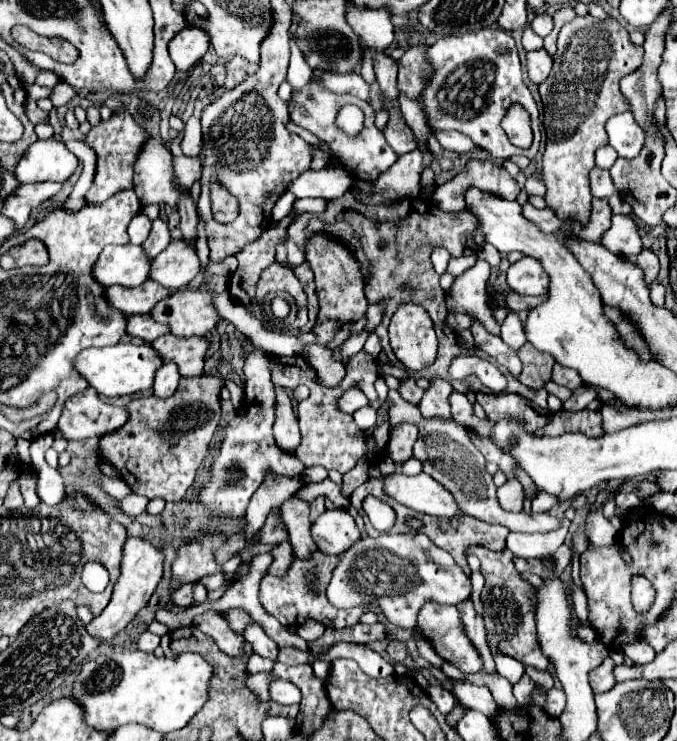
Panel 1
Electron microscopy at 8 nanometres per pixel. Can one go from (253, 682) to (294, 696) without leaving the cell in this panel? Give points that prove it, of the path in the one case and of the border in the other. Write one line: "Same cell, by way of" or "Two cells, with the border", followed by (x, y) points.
Two cells, with the border (271, 700), (269, 695), (269, 685), (270, 682), (273, 682), (274, 678)

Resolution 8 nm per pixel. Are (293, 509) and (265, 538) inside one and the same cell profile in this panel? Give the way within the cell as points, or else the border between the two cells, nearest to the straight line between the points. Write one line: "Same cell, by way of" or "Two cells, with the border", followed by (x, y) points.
Two cells, with the border (281, 506), (283, 507), (282, 516), (288, 529), (289, 541)

